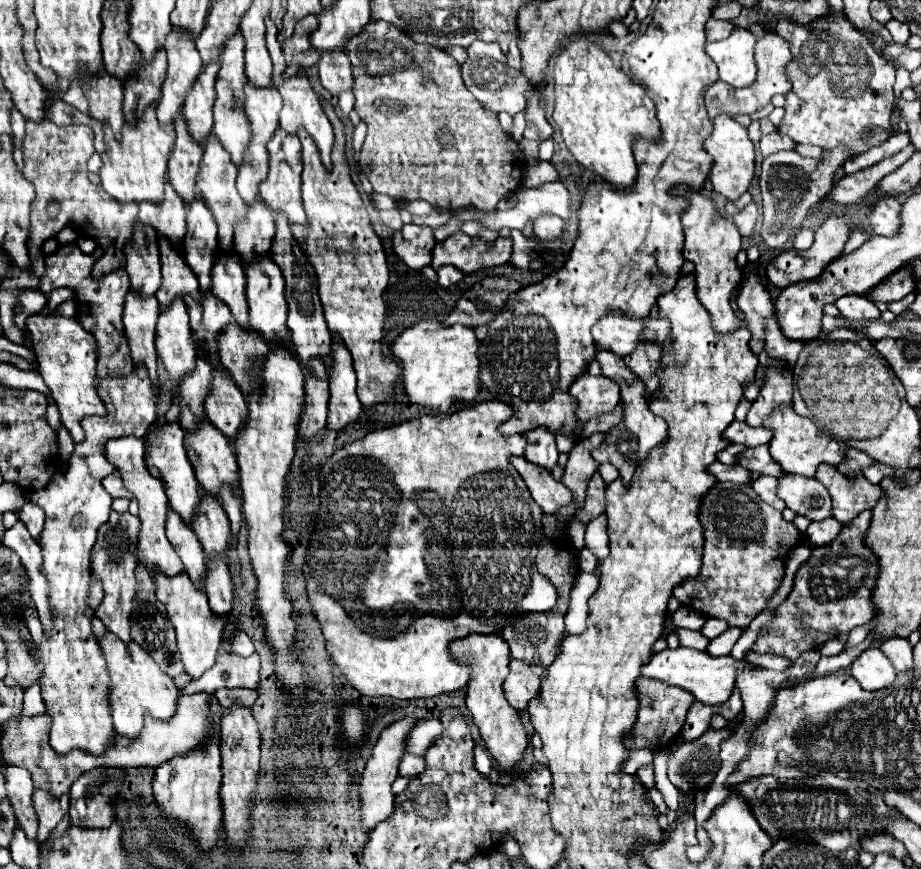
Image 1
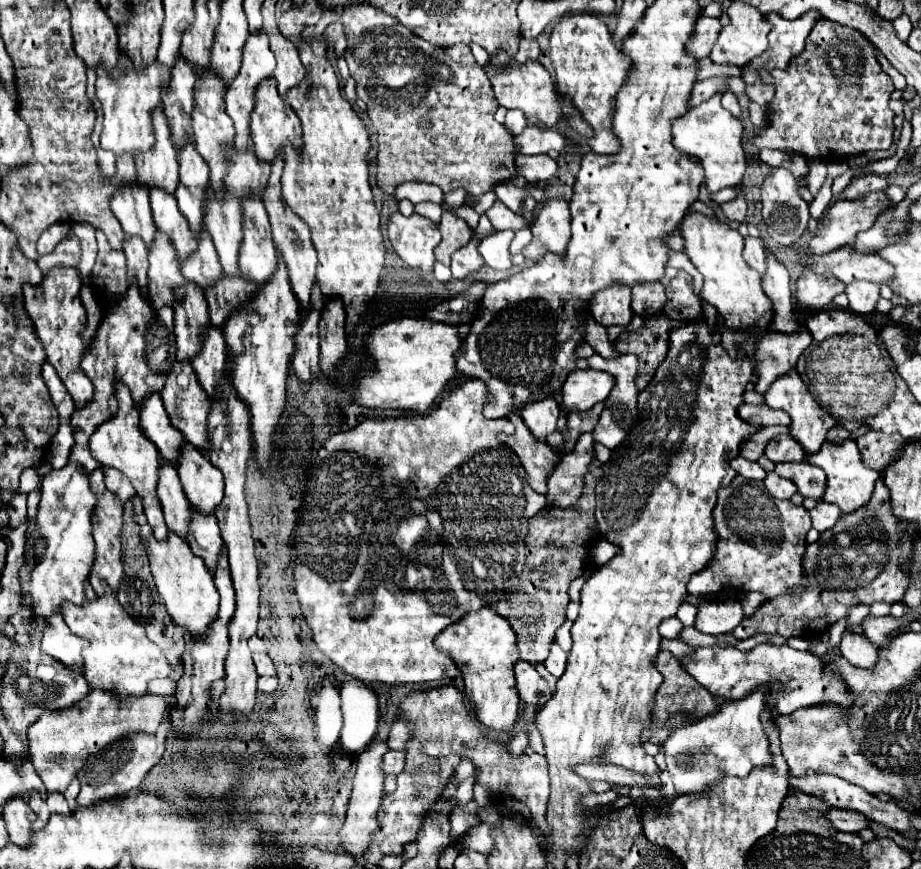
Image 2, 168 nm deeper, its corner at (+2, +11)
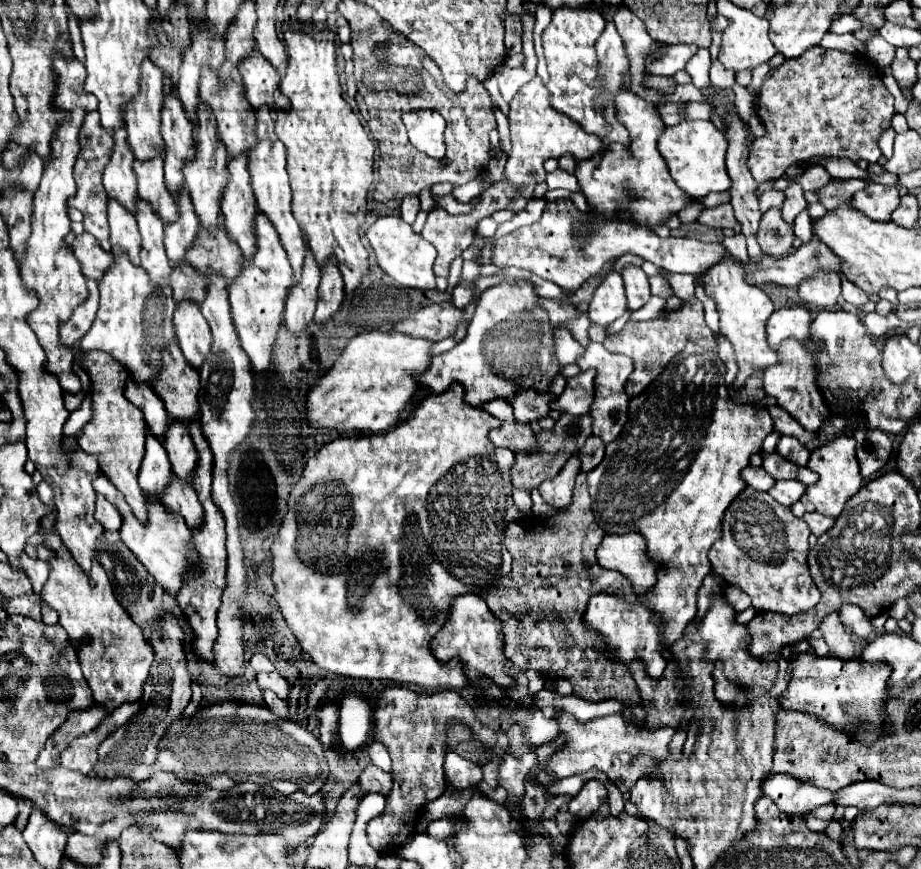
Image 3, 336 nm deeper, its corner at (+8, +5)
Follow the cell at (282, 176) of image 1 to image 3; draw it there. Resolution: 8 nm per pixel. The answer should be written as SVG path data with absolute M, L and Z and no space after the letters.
M259 51L257 55L249 55L249 59L241 63L239 73L247 87L247 99L253 107L289 107L289 99L281 95L279 89L279 73Z

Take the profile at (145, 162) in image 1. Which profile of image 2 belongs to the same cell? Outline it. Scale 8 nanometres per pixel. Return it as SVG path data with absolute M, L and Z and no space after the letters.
M121 53L115 69L111 73L99 69L97 73L97 99L101 101L101 111L105 115L103 133L101 133L101 149L113 151L115 155L131 155L147 153L151 145L155 145L155 135L151 133L151 113L157 105L161 105L161 97L167 91L169 71L155 61L153 65L135 71L131 61Z

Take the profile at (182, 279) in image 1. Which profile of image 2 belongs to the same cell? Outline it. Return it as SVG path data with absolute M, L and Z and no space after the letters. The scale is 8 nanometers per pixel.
M151 189L151 209L155 225L161 233L167 233L177 251L177 261L183 263L195 253L197 241L189 231L187 219L179 213L177 201L173 195L167 195L161 189Z

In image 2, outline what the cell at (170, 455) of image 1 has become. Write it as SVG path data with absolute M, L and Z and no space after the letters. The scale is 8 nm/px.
M151 395L141 405L141 429L155 443L161 459L169 465L177 465L183 453L183 435L171 425L167 411L163 409L161 395Z

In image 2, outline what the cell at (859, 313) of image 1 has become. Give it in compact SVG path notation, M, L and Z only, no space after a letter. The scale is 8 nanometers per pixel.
M855 281L855 283L847 285L845 293L849 297L849 307L855 313L865 315L865 313L875 311L875 305L879 301L879 287L877 285L871 285L869 281Z

